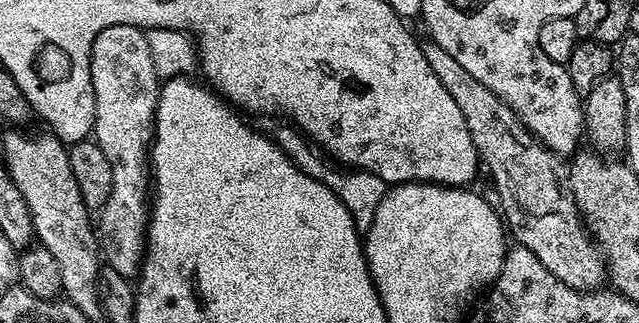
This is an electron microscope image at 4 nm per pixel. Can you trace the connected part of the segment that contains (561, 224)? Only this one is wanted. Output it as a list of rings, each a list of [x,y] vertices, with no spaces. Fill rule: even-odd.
[[[451,65],[451,73],[449,85],[441,83],[441,87],[453,95],[453,103],[457,103],[461,115],[465,115],[465,127],[469,127],[482,168],[485,173],[487,169],[495,184],[495,193],[499,196],[497,205],[514,244],[533,251],[561,283],[574,289],[598,290],[605,281],[603,255],[579,216],[564,174],[559,174],[560,158],[536,141],[519,116],[501,98],[493,95],[485,83],[477,83],[465,67]]]

